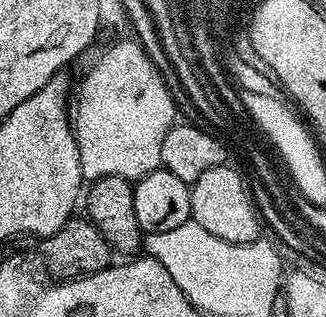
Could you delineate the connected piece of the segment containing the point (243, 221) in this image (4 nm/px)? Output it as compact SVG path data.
M229 163L212 166L212 170L200 174L200 178L196 178L196 182L190 185L190 214L198 228L208 230L208 234L216 234L216 238L233 244L250 244L260 236L258 209L254 206L254 198L248 184L246 188L245 178L230 167Z

